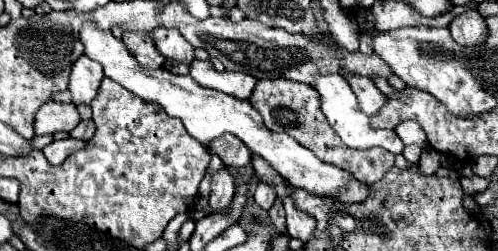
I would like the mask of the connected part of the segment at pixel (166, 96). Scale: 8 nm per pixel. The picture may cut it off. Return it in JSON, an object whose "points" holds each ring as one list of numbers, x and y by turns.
{"points":[[87,21,79,37,81,43,85,45,85,55,93,61,99,61,109,79,117,81,119,85,139,95,141,99,159,105,167,115,181,119,191,137,195,137,203,145,207,145,215,137,221,137,223,133,233,133,249,147,251,153,263,157,275,171,279,171,279,175,285,181,289,181,297,189,305,189,321,197,333,197,343,203,355,203,355,201,359,203,367,197,367,185,359,183,351,173,335,165,323,163,321,159,315,157,315,153,299,145,291,135,269,131,263,125,261,115,255,111,255,107,249,101,219,93,215,89,205,89,199,83,195,83,189,75,173,75,163,67,143,69,143,65,139,65,135,57,131,57,129,49,125,49,123,39,117,39,111,31,99,29,95,21]]}

